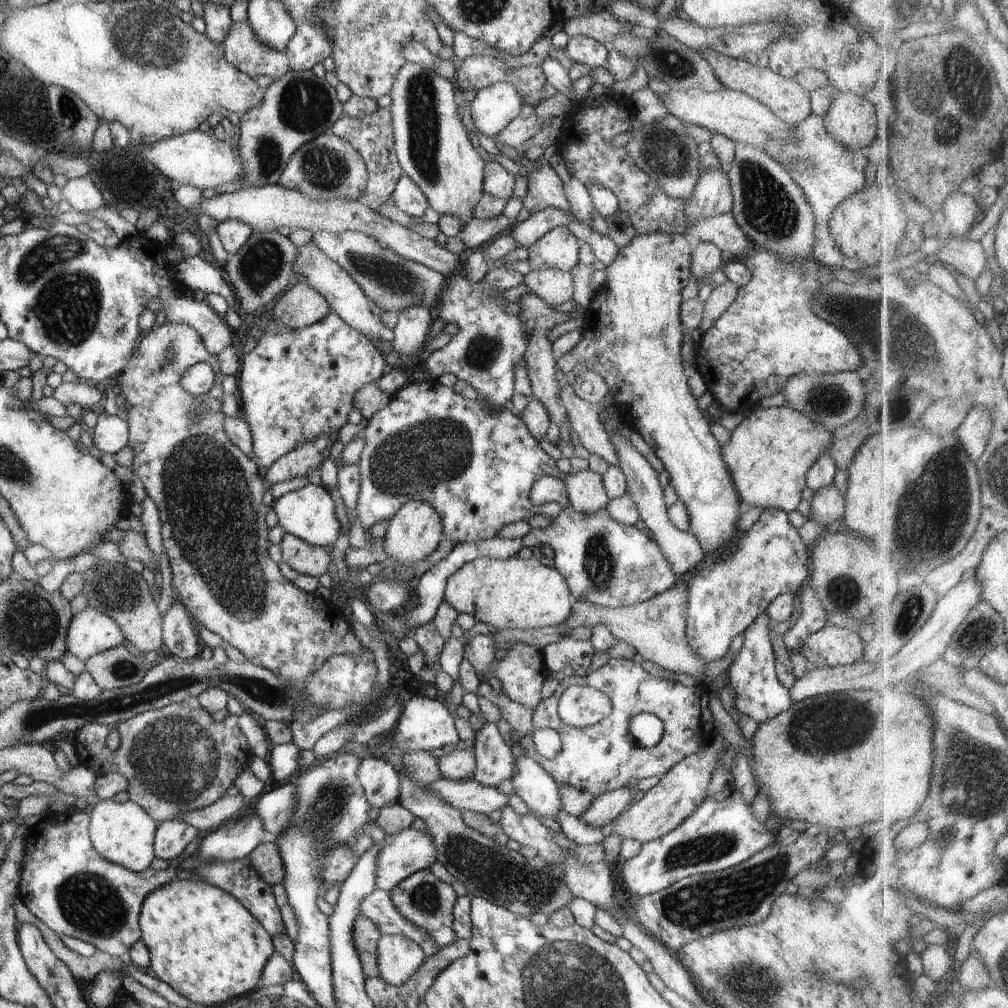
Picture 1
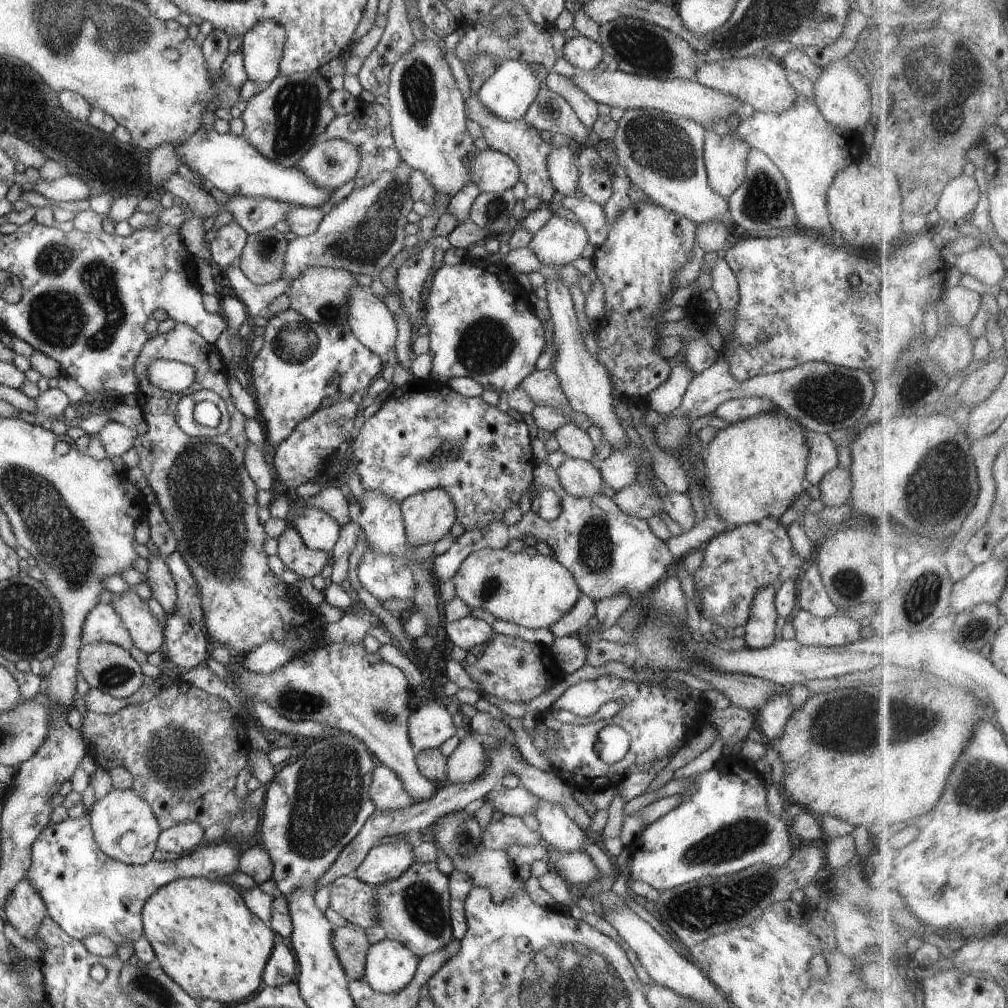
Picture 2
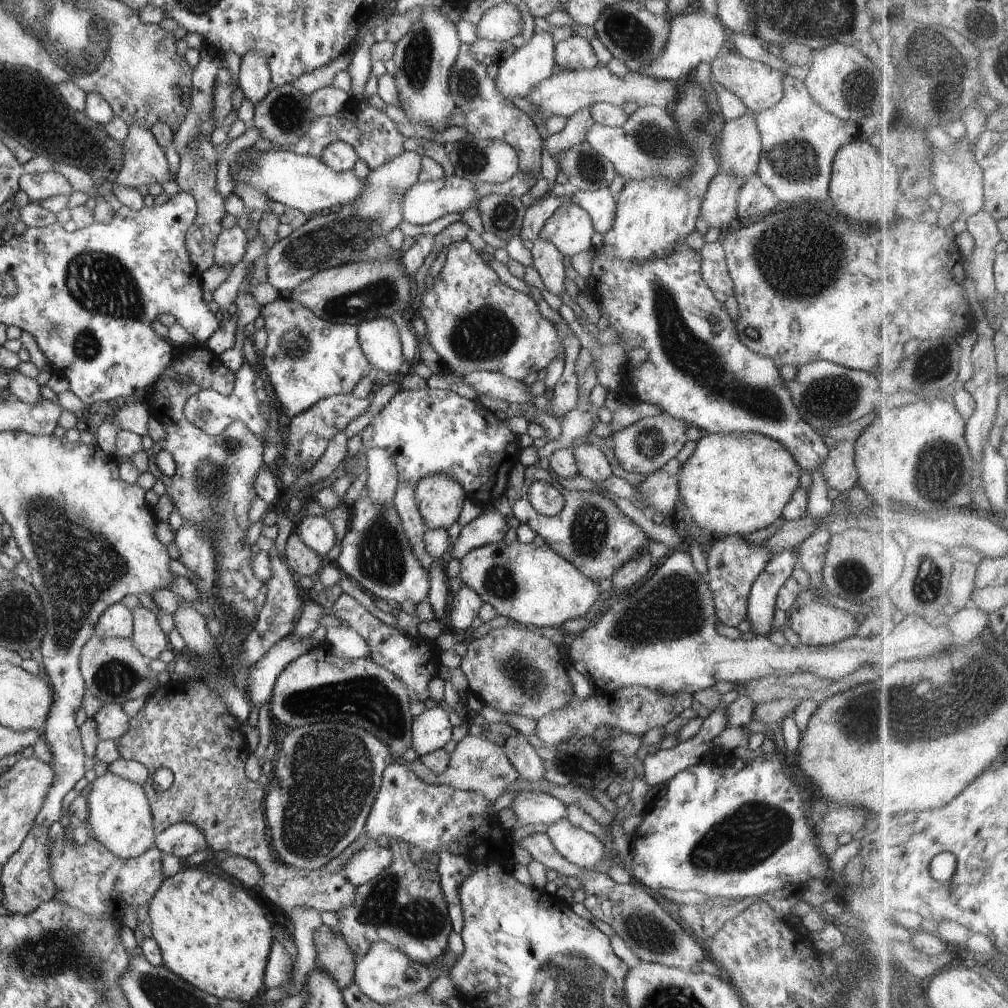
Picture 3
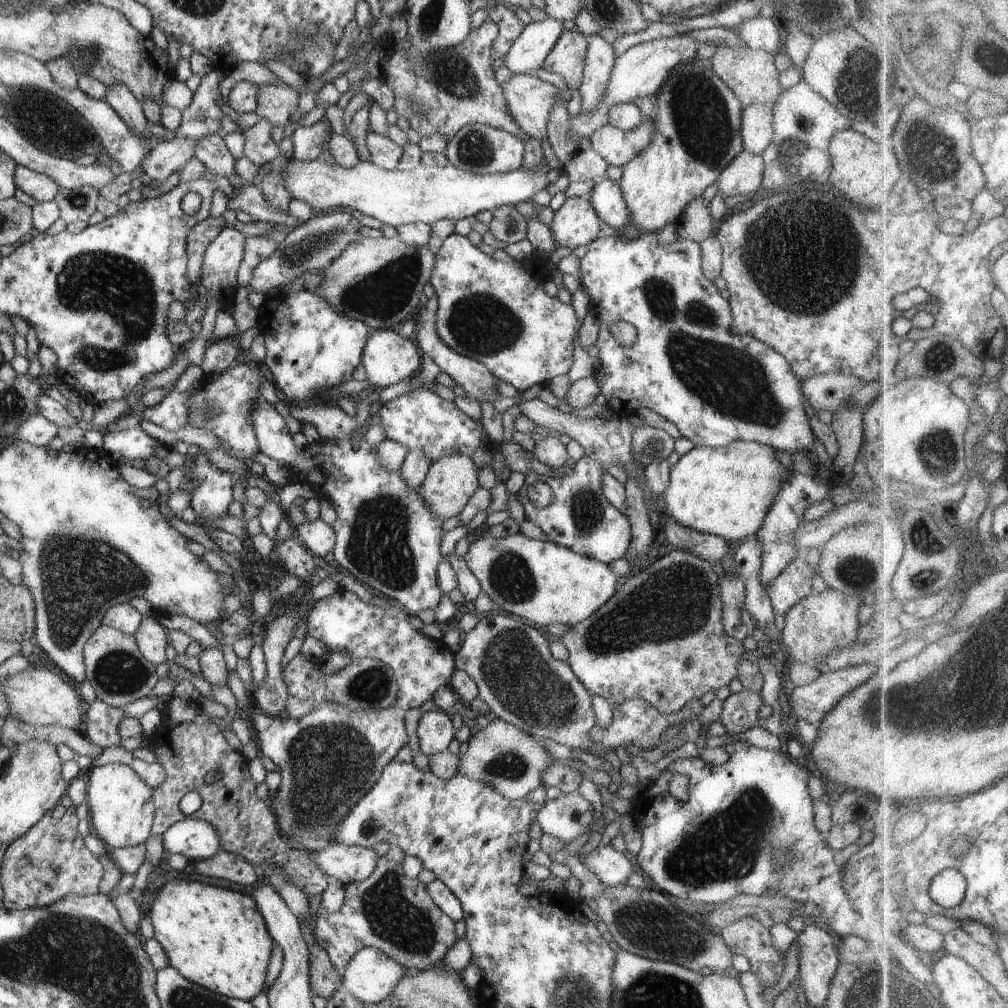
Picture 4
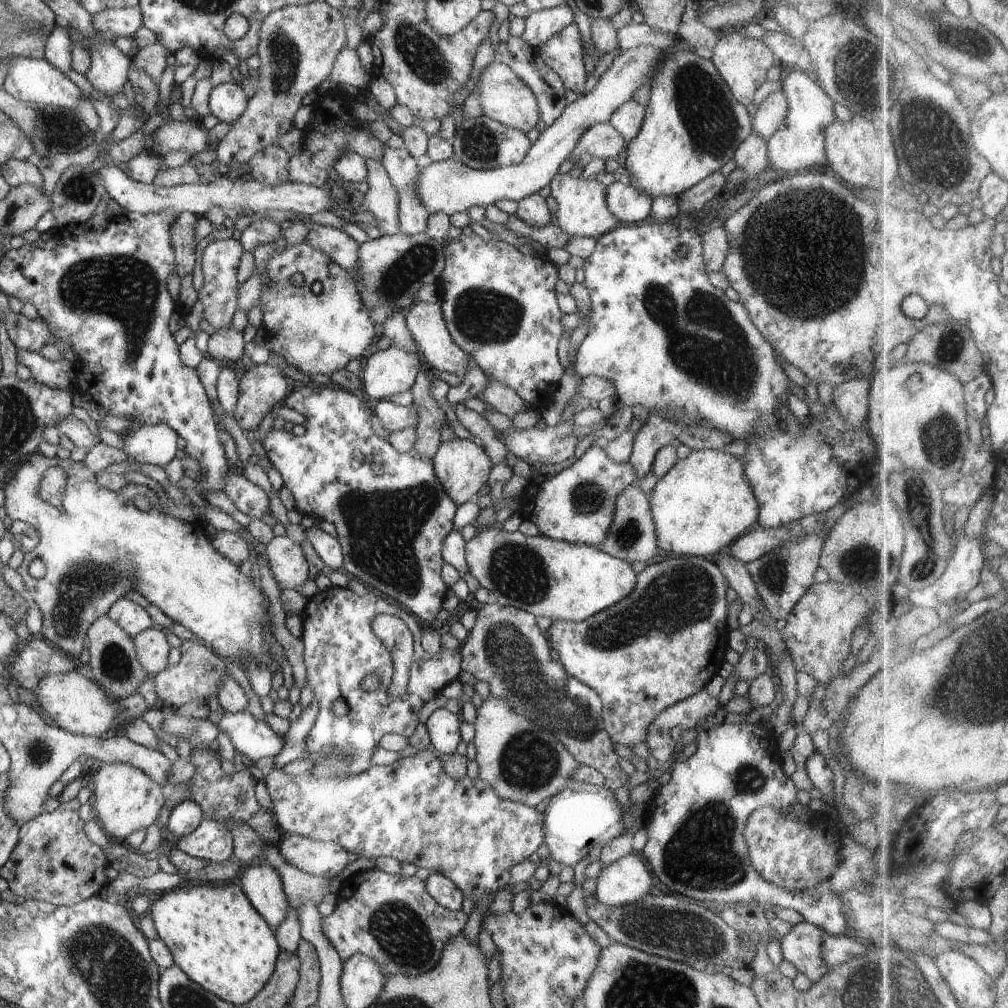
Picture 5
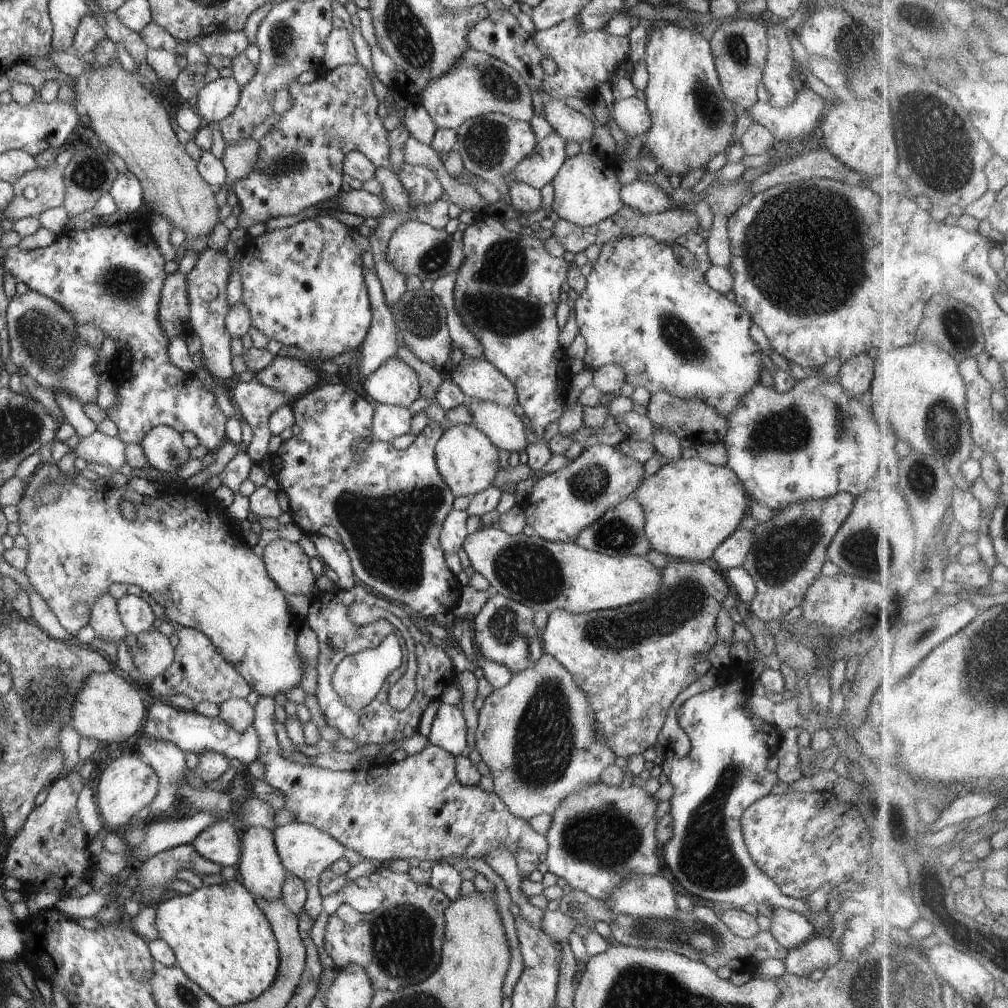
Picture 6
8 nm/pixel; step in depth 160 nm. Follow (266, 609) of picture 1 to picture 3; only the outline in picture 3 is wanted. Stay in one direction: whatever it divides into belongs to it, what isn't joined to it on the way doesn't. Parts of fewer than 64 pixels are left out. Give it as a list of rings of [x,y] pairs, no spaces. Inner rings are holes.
[[[198,342],[188,348],[175,348],[174,360],[170,362],[170,366],[166,370],[162,370],[158,382],[149,389],[144,397],[144,401],[149,404],[149,415],[160,422],[166,432],[166,436],[162,440],[154,442],[148,451],[148,472],[156,477],[156,481],[164,483],[166,493],[174,502],[174,510],[180,512],[184,521],[190,522],[194,526],[200,526],[204,534],[212,536],[214,550],[216,550],[216,572],[218,572],[214,593],[222,605],[228,605],[234,613],[236,612],[238,620],[253,627],[257,622],[258,612],[266,602],[266,582],[262,582],[260,578],[254,576],[252,556],[256,553],[255,545],[251,548],[246,546],[244,538],[246,538],[246,531],[253,524],[248,518],[248,510],[250,510],[252,500],[257,497],[253,485],[260,468],[265,465],[263,460],[265,446],[260,438],[254,436],[250,430],[225,430],[219,436],[209,436],[200,428],[196,428],[194,424],[185,421],[183,417],[183,406],[186,405],[190,396],[205,389],[214,390],[222,395],[230,395],[235,382],[236,374],[223,366],[214,353],[202,350]],[[184,376],[190,378],[188,384],[178,384],[180,378],[184,378]],[[161,450],[166,450],[174,458],[176,474],[172,478],[162,474],[158,466],[154,464],[156,456]]]

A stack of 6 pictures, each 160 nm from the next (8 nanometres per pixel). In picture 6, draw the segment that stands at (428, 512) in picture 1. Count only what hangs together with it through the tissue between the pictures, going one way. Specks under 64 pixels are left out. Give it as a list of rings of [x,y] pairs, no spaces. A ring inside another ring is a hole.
[[[458,424],[444,431],[435,447],[435,462],[454,497],[470,497],[487,490],[500,472],[498,448],[478,428],[466,424]]]

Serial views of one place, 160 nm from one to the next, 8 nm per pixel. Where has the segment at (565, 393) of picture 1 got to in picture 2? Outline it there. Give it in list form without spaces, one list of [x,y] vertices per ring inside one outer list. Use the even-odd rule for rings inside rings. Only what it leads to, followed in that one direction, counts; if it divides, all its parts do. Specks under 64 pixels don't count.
[[[551,369],[534,371],[519,384],[532,398],[535,405],[546,405],[557,408],[564,413],[572,423],[583,431],[588,430],[591,420],[584,414],[576,412],[564,394],[558,375]]]

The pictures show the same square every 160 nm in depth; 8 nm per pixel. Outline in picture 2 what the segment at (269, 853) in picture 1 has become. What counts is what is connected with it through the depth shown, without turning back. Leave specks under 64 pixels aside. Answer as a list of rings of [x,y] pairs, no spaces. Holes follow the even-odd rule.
[[[251,845],[244,848],[240,860],[239,871],[248,874],[259,885],[273,878],[273,864],[264,845]]]

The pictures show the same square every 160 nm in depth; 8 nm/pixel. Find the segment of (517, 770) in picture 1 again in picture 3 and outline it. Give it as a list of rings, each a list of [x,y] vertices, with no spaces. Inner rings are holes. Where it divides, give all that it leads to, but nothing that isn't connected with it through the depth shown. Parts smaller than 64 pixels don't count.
[[[567,818],[548,827],[546,834],[558,854],[580,868],[590,869],[606,858],[605,844],[594,834],[573,826]]]

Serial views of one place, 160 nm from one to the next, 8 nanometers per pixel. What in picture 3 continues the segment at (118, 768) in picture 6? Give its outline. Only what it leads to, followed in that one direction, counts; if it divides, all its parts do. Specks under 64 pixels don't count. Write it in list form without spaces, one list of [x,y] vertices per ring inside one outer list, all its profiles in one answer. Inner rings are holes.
[[[110,770],[96,778],[91,785],[91,792],[86,798],[88,805],[86,826],[90,836],[120,858],[136,858],[146,850],[153,849],[156,835],[153,830],[150,804],[143,786],[124,780]]]

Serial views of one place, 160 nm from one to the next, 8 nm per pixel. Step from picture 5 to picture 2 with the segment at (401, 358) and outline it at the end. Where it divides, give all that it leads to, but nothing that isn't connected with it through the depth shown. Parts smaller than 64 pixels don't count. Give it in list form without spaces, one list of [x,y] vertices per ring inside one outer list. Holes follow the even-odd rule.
[[[354,287],[349,292],[347,300],[347,325],[352,334],[374,354],[377,354],[383,360],[384,366],[394,365],[398,362],[396,348],[394,347],[396,338],[398,338],[398,328],[393,313],[384,302],[378,299],[369,287]]]

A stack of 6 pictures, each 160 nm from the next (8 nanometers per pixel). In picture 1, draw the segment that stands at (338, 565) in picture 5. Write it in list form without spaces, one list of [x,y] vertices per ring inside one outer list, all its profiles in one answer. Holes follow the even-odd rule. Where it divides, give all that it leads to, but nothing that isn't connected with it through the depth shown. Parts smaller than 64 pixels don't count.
[[[309,482],[298,490],[287,492],[272,502],[272,508],[277,514],[279,525],[285,532],[305,540],[308,544],[323,547],[333,546],[340,536],[342,524],[336,517],[334,500],[323,484],[314,485]]]

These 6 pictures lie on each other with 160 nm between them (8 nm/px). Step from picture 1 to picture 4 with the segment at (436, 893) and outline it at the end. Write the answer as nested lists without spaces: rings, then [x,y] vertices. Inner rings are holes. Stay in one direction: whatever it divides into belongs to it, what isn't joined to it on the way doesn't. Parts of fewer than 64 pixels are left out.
[[[396,845],[391,846],[387,854],[379,858],[374,872],[366,880],[343,886],[345,895],[338,912],[330,914],[321,906],[316,908],[317,923],[313,932],[315,939],[323,949],[326,949],[330,960],[339,972],[342,972],[353,954],[366,947],[372,947],[387,954],[410,970],[423,971],[440,965],[448,949],[459,940],[454,930],[455,922],[444,914],[439,906],[436,906],[427,885],[420,882],[418,877],[410,878],[402,872],[404,856],[406,854],[402,849]]]

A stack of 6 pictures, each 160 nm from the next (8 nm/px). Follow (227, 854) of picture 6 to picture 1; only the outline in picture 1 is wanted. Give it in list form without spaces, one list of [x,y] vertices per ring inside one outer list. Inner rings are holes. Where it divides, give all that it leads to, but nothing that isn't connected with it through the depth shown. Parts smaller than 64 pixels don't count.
[[[174,819],[158,825],[153,840],[153,849],[157,858],[176,864],[191,848],[202,833],[188,823]]]

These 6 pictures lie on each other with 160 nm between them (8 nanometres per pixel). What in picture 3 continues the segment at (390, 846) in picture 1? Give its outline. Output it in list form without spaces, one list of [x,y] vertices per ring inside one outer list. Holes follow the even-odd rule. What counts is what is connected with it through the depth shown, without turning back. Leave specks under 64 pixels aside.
[[[373,844],[354,852],[338,872],[344,872],[346,880],[352,886],[358,887],[373,880],[390,864],[392,864],[392,850]]]

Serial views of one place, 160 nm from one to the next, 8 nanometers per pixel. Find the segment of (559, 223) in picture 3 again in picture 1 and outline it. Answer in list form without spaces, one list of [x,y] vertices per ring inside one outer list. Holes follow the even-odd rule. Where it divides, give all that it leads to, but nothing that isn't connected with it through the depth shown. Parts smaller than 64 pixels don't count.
[[[566,226],[554,227],[527,250],[531,271],[542,268],[571,271],[579,261],[580,243]]]

